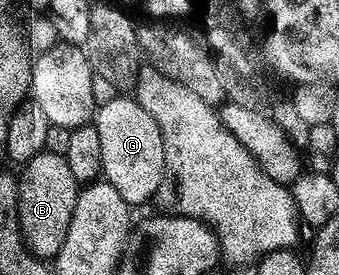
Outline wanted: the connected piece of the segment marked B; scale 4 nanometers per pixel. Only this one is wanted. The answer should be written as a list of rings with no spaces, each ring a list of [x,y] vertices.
[[[40,152],[31,159],[31,161],[25,162],[21,166],[22,173],[17,174],[18,179],[18,218],[20,219],[20,227],[22,228],[22,238],[26,240],[26,246],[34,252],[37,257],[43,259],[53,259],[57,257],[60,247],[64,247],[64,239],[68,235],[68,225],[72,223],[72,211],[76,211],[76,199],[78,198],[80,192],[80,183],[72,175],[71,169],[68,168],[68,163],[66,162],[65,157],[56,155],[55,153]]]

